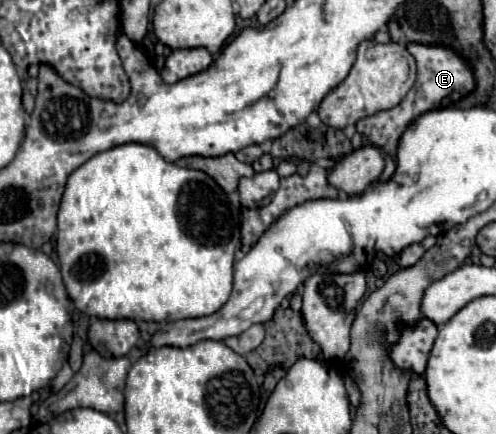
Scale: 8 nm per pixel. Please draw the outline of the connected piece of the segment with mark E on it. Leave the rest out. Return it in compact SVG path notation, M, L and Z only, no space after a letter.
M419 43L407 45L407 51L417 61L417 81L415 81L415 85L409 89L409 93L405 95L405 99L397 107L387 109L387 111L379 111L379 113L375 113L371 117L365 117L357 123L357 131L361 135L365 135L373 145L383 147L383 151L389 153L391 157L395 157L399 137L403 135L405 127L413 119L417 119L425 111L441 109L441 107L449 107L449 105L457 103L461 97L471 93L473 87L475 87L471 69L453 51L443 49L443 47L425 47L425 45L419 45Z

